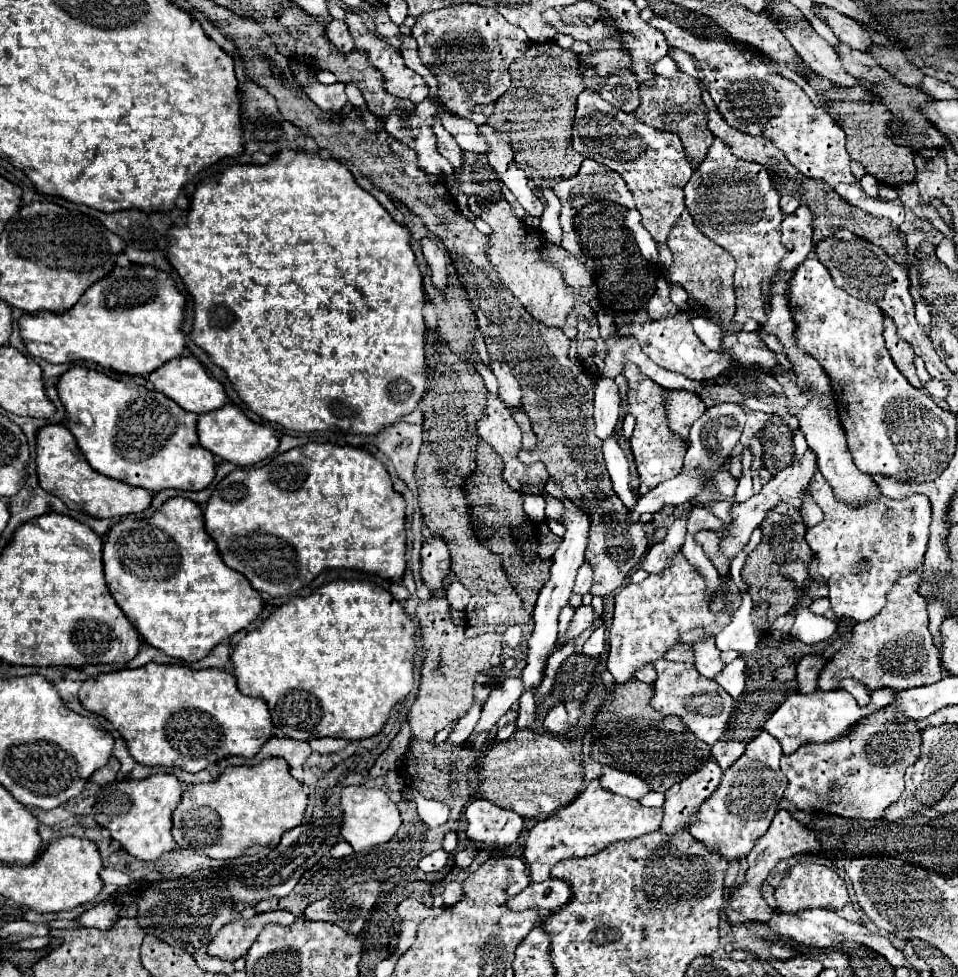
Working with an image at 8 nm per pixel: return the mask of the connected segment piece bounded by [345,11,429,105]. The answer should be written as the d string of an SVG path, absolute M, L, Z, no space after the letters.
M347 11L345 23L347 23L347 29L349 29L351 37L353 37L355 51L367 53L369 63L371 63L375 69L381 71L381 75L383 75L383 79L385 79L385 91L387 91L387 93L391 93L391 95L395 95L395 97L399 97L399 99L409 99L409 101L415 103L415 105L421 103L421 101L429 95L429 85L423 81L423 77L417 75L415 71L411 71L411 69L405 65L403 57L399 55L399 51L397 51L393 45L389 45L389 43L383 41L381 37L373 35L373 33L365 27L365 21L363 21L361 15L357 15L355 11Z

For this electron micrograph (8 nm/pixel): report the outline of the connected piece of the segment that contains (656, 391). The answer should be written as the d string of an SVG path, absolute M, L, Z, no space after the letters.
M625 363L621 375L625 375L627 383L629 383L629 391L627 391L627 403L629 403L629 413L635 417L635 431L629 439L631 445L631 453L635 457L635 465L637 465L637 473L639 473L639 495L649 493L653 487L657 487L659 483L673 479L675 475L681 473L683 469L683 457L685 457L685 447L683 443L669 431L667 427L667 417L665 417L665 403L663 403L663 391L661 387L657 387L657 383L653 383L647 375L643 375L639 371L637 365L633 363Z

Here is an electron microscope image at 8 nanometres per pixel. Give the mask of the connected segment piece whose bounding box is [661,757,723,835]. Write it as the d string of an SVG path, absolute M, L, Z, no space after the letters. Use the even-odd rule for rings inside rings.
M709 757L705 765L701 765L701 773L693 773L685 781L673 785L669 793L665 793L661 831L669 835L685 831L687 825L695 821L691 817L697 815L697 809L693 809L693 801L707 801L717 789L721 775L723 769L713 757Z

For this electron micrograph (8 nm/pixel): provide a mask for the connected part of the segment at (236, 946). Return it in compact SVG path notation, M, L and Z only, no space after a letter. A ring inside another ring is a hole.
M269 911L269 913L257 913L251 919L229 921L229 925L225 925L209 943L207 955L235 961L249 951L249 947L255 943L257 935L267 923L291 925L293 921L295 917L289 911Z

